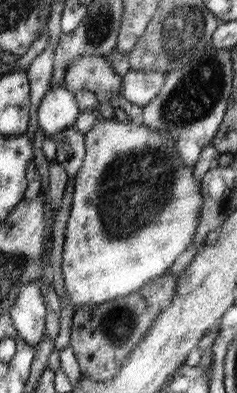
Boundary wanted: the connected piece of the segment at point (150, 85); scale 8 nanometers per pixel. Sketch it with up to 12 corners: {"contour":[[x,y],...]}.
{"contour":[[129,70],[125,100],[144,107],[162,91],[166,73]]}

